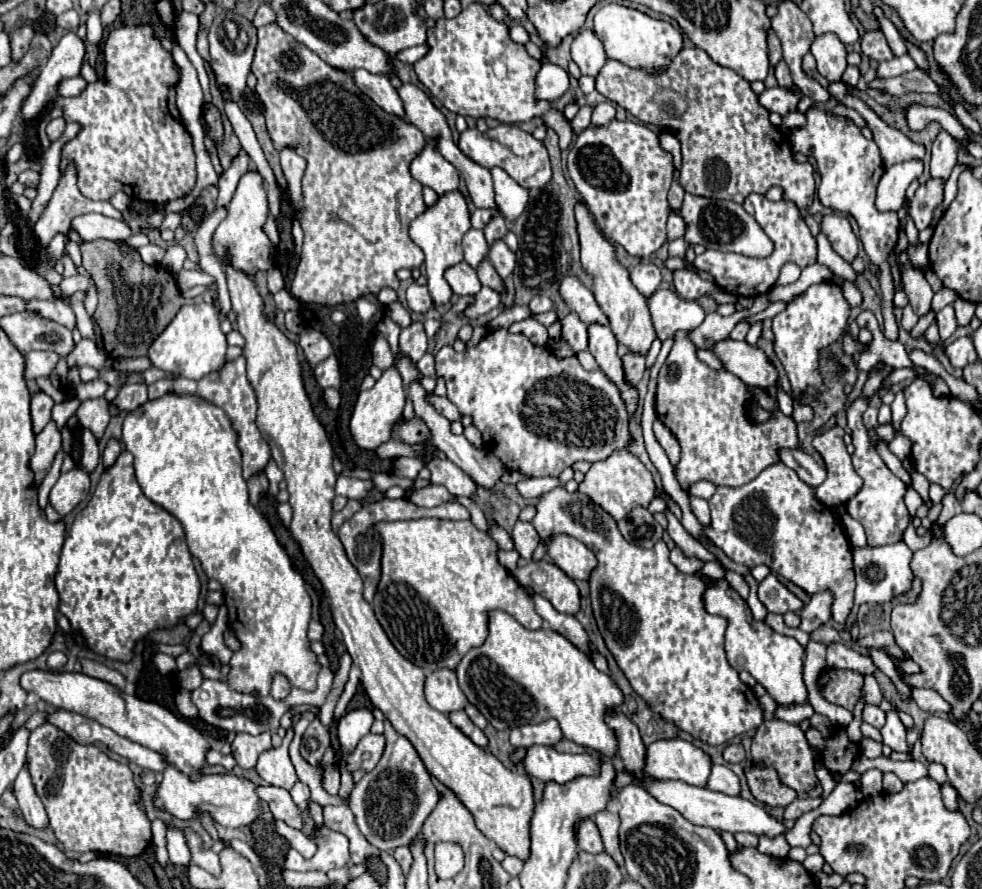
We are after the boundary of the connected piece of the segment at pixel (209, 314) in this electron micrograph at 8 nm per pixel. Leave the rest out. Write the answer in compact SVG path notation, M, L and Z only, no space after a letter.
M204 302L182 306L166 330L152 342L148 358L156 368L192 380L200 380L206 374L216 372L226 362L226 336L220 330L220 320L214 306Z

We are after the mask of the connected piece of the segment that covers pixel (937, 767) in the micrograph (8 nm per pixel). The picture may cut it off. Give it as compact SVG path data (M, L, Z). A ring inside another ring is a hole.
M932 762L932 764L928 766L928 770L930 770L930 772L928 772L928 776L930 776L934 782L938 782L940 786L944 786L944 784L948 782L946 772L944 772L944 766L942 766L942 764L934 764L934 762Z

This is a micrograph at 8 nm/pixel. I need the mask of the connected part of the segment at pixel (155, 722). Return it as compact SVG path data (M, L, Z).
M30 670L20 676L20 686L26 692L38 694L44 702L48 702L54 708L76 712L82 716L88 716L96 720L98 724L114 730L116 734L138 742L154 752L160 752L172 766L176 766L180 772L188 774L190 778L200 778L200 768L206 764L206 750L210 744L206 738L186 720L176 718L170 710L162 708L156 702L148 702L136 696L122 694L116 686L80 674L80 672L44 672L44 670Z

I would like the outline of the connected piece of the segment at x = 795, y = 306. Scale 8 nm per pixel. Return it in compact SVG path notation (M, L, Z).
M822 282L810 286L802 298L794 300L782 314L774 316L772 330L774 330L774 350L780 358L788 380L792 384L794 396L794 412L804 412L806 406L802 404L802 394L806 386L814 386L821 392L826 390L823 378L818 370L818 350L826 348L834 340L840 338L842 330L846 328L846 320L850 316L850 304L842 296L842 290L834 282Z

